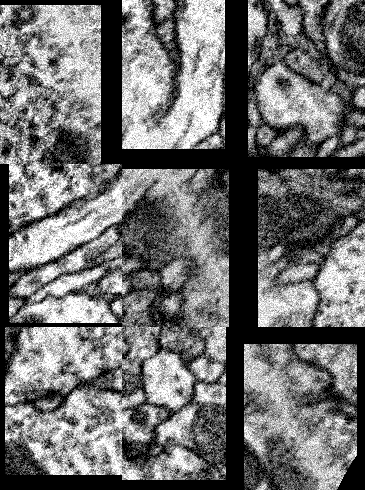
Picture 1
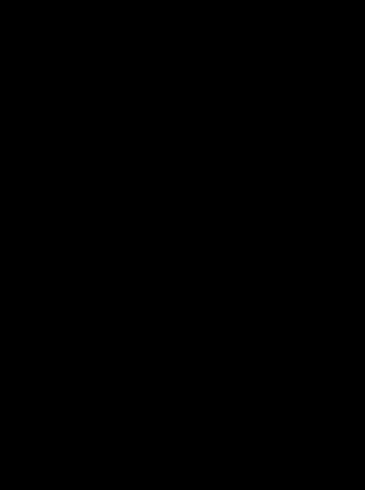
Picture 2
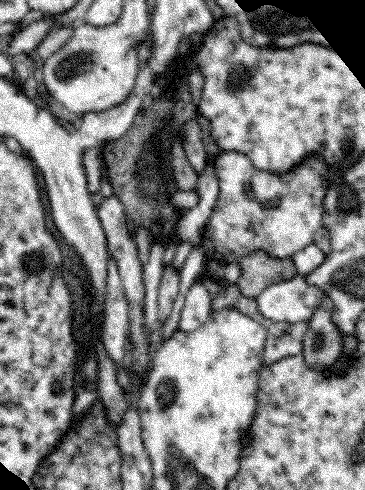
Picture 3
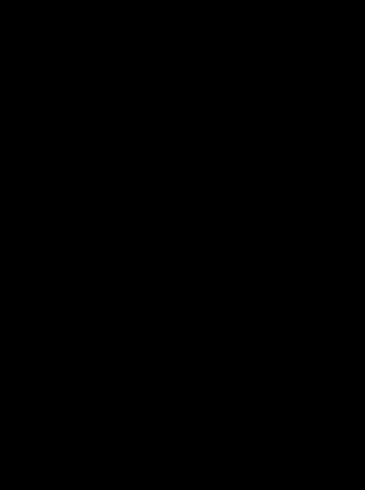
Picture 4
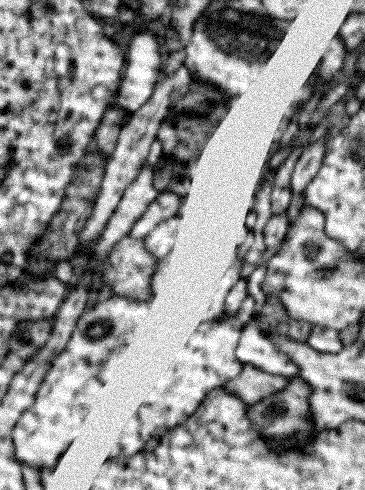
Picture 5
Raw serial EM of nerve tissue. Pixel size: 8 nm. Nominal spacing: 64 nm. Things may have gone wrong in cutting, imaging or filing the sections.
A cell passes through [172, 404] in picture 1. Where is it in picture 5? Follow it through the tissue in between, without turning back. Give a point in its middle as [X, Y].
[253, 348]

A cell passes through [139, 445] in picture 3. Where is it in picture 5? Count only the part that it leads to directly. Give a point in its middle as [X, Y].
[26, 338]

